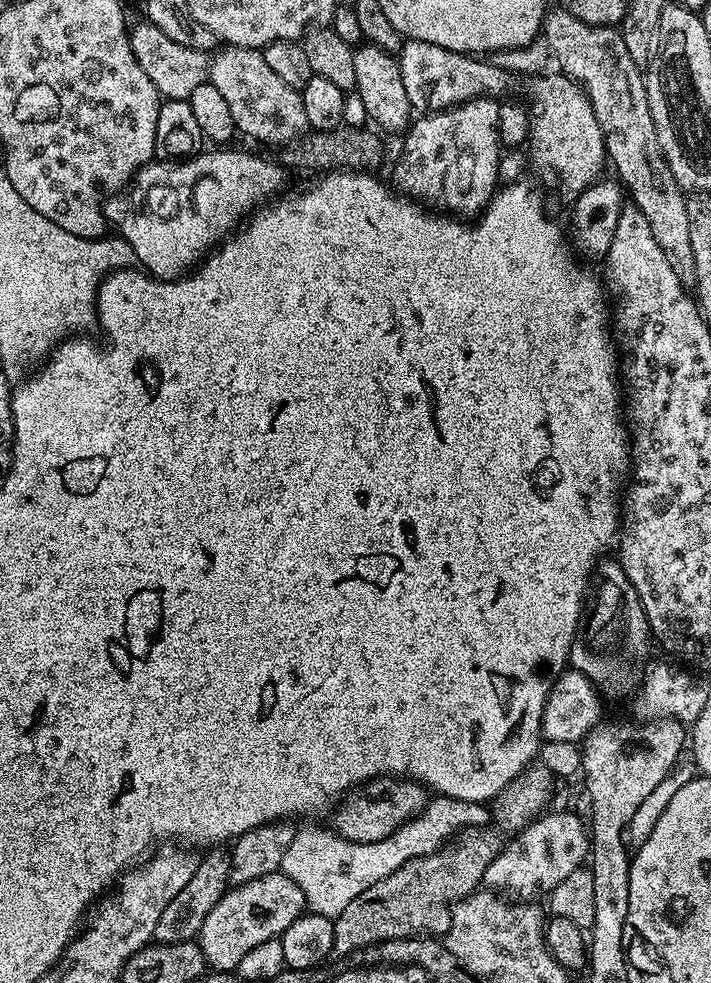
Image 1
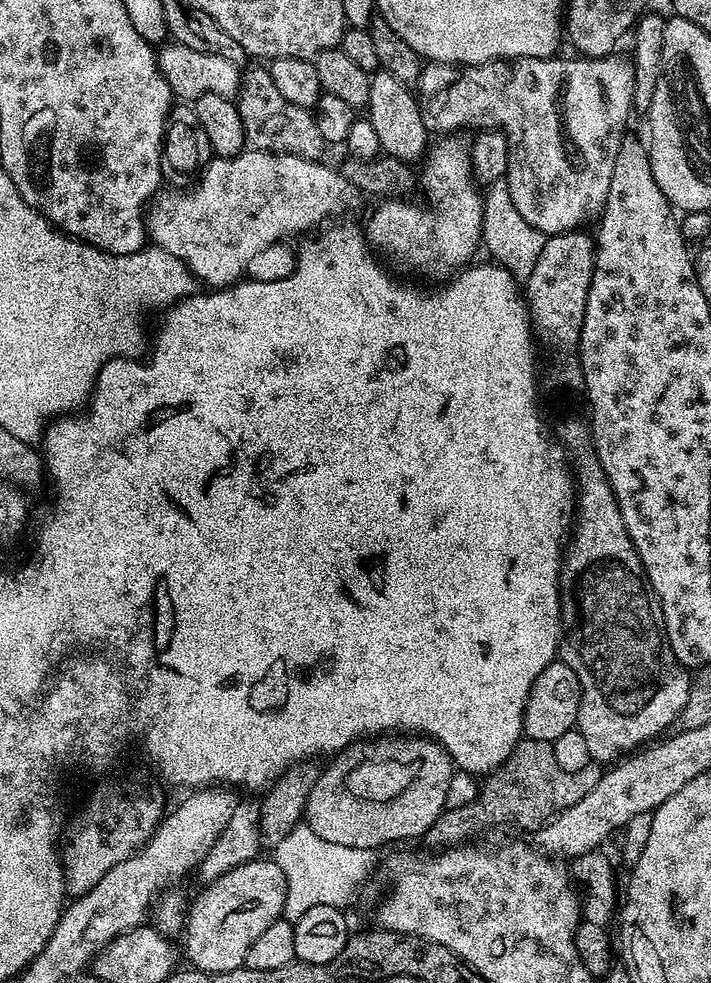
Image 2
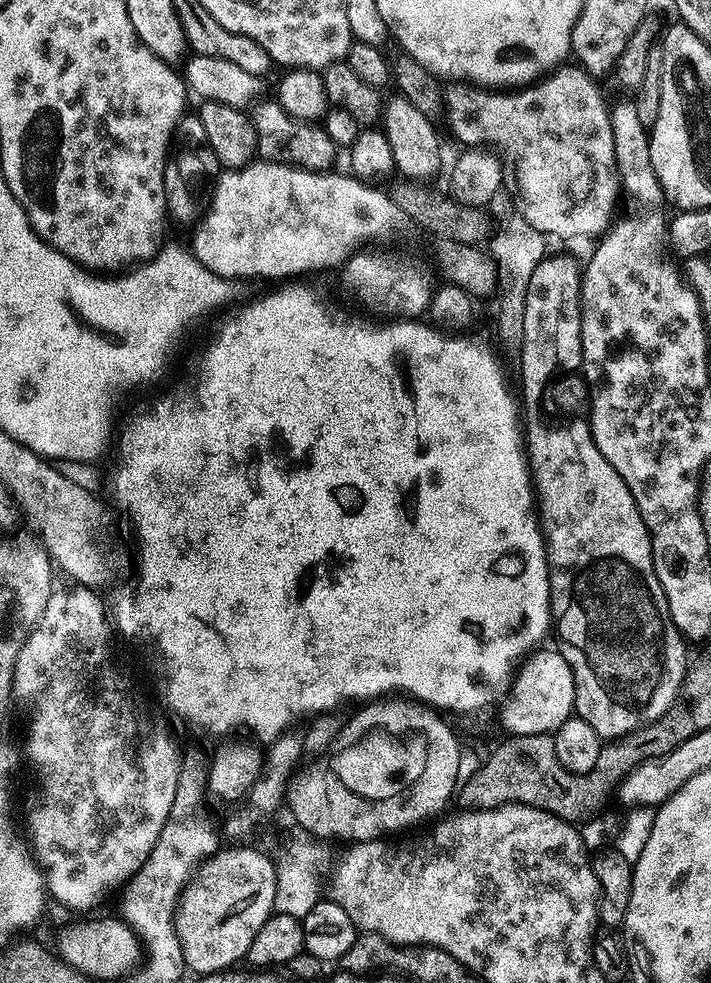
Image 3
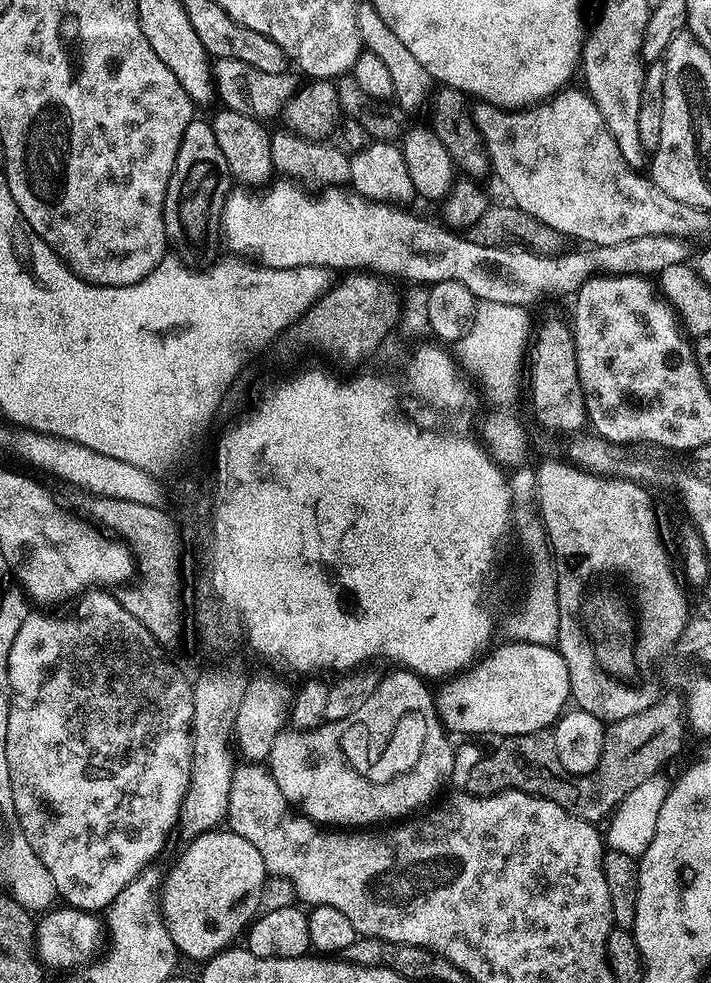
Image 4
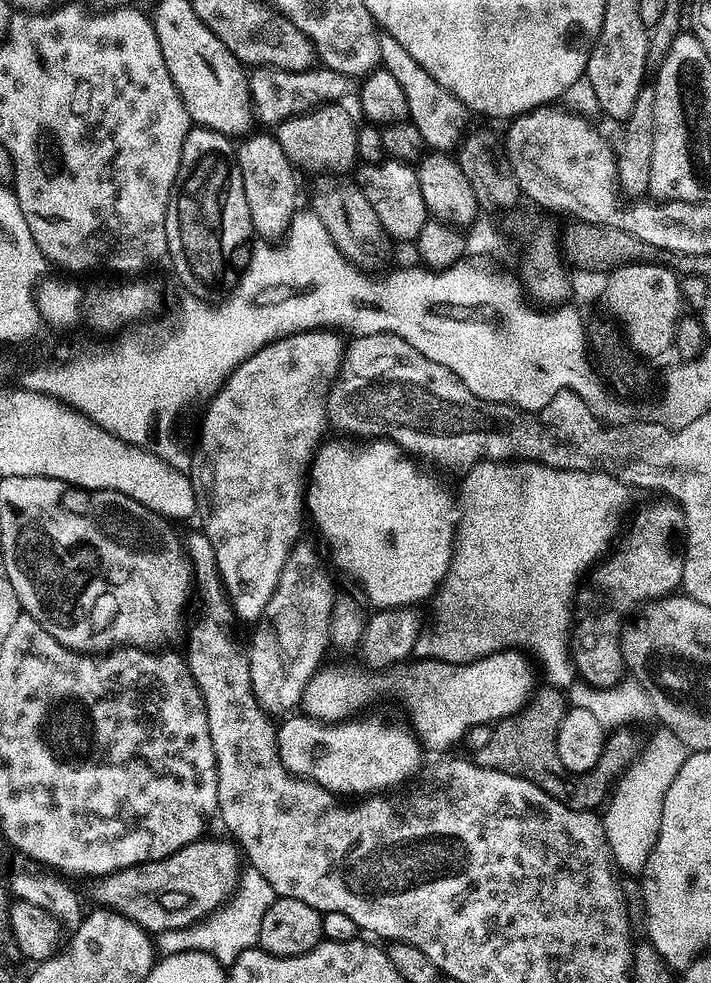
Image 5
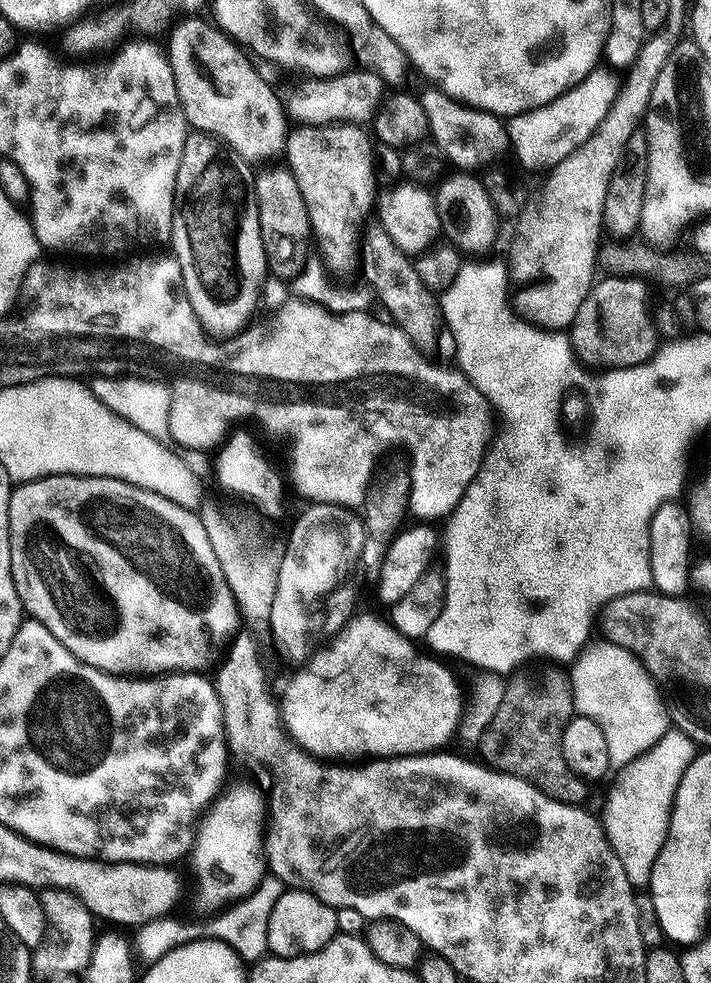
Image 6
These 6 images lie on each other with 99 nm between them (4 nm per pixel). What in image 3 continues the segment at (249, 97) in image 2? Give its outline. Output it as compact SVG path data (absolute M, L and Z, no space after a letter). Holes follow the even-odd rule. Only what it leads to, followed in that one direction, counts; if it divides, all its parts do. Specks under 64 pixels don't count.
M269 98L255 105L251 113L252 125L256 131L256 149L265 161L277 164L291 164L294 168L303 168L305 172L326 172L338 155L334 142L326 134L326 130L319 123L299 120L286 110L275 99Z

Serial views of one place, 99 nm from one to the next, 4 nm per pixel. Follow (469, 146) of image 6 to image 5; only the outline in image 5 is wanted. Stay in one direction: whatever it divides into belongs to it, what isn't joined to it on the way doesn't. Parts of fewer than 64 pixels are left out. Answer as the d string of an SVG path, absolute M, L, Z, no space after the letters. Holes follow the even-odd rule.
M380 32L378 50L380 64L396 79L398 86L402 86L402 90L406 93L408 120L414 126L418 126L418 134L422 134L425 145L438 152L455 149L469 123L467 120L470 119L470 113L464 107L464 103L454 94L450 94L446 86L430 78L430 74L426 74L426 70L422 70L422 66L418 66L418 62L410 58L410 50L406 50L406 46L402 46L402 42L398 42L398 38L394 38L389 32Z

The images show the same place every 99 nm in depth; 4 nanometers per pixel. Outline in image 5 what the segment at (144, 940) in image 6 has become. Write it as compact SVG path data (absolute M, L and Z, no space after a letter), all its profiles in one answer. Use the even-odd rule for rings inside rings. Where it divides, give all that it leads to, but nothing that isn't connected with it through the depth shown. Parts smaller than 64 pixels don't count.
M251 866L245 867L240 875L238 887L231 898L211 916L205 917L198 924L189 928L175 928L169 932L161 932L158 936L158 948L164 956L173 956L179 952L209 952L219 964L231 966L247 948L259 945L262 918L266 918L266 910L277 900L277 894Z

